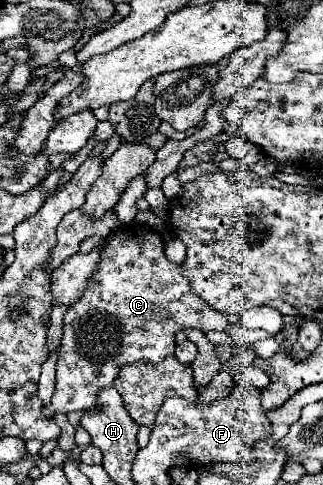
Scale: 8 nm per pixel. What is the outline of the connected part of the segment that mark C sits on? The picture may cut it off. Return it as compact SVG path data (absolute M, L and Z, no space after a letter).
M140 224L120 226L104 240L98 272L64 316L64 334L56 364L56 392L52 404L44 406L42 412L46 418L52 418L56 412L90 410L98 404L100 390L114 386L122 366L132 362L162 362L166 354L174 354L176 332L188 328L226 332L232 322L242 322L250 330L260 328L278 334L284 326L284 316L266 304L254 308L254 316L236 316L232 320L228 314L218 314L218 310L212 310L192 292L182 266L166 258L164 244L152 230Z

